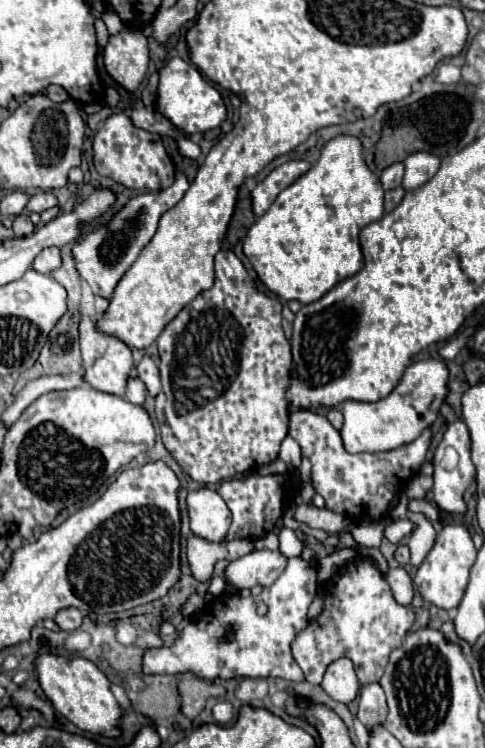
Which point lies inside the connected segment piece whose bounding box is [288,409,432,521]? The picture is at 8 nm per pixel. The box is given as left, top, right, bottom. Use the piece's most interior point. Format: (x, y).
(362, 486)

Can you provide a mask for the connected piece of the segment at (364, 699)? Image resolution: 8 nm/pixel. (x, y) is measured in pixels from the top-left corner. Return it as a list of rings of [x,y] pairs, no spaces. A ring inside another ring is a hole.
[[[368,683],[360,689],[360,707],[358,707],[358,719],[368,727],[376,727],[378,723],[382,723],[388,715],[388,707],[386,707],[386,699],[384,699],[384,691],[378,683]]]

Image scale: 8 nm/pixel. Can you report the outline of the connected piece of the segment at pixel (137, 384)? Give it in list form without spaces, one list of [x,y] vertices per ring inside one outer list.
[[[128,379],[128,389],[126,389],[126,399],[134,405],[144,405],[146,397],[146,387],[140,379]]]

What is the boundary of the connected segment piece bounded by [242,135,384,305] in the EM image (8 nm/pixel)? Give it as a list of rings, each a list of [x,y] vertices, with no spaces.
[[[340,135],[340,137],[336,137],[336,139],[332,139],[332,141],[326,143],[326,147],[324,147],[324,151],[322,151],[322,155],[320,155],[320,159],[318,159],[318,163],[316,163],[308,173],[304,173],[296,183],[292,183],[290,187],[286,187],[286,189],[276,197],[276,201],[272,203],[272,207],[248,229],[248,233],[246,233],[246,237],[244,237],[244,243],[242,243],[242,251],[244,251],[244,255],[248,257],[250,265],[254,267],[258,279],[260,279],[274,295],[278,295],[280,299],[286,299],[286,301],[296,299],[296,301],[300,301],[302,305],[308,305],[308,303],[314,303],[316,299],[320,299],[324,293],[328,293],[328,291],[330,291],[336,283],[340,283],[342,279],[352,277],[356,271],[360,271],[360,267],[364,265],[364,257],[362,257],[362,249],[360,249],[360,241],[358,241],[360,229],[366,227],[368,223],[374,223],[374,221],[380,219],[382,215],[384,215],[384,189],[380,187],[380,179],[366,167],[364,159],[362,159],[362,145],[360,145],[360,141],[358,141],[356,137]]]

